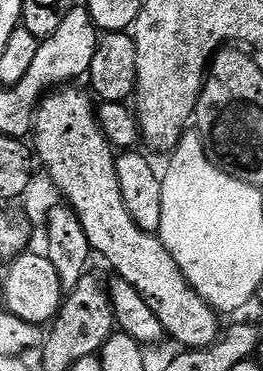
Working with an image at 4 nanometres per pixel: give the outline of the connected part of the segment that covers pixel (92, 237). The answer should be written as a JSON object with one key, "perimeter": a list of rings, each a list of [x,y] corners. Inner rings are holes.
{"perimeter":[[[67,84],[42,99],[34,116],[33,149],[40,162],[42,157],[45,173],[55,182],[59,195],[78,213],[91,251],[97,257],[99,254],[117,277],[128,280],[128,284],[144,296],[148,308],[156,312],[156,320],[160,320],[171,339],[174,337],[179,342],[179,347],[202,350],[220,337],[219,311],[213,310],[191,288],[176,260],[172,260],[164,248],[162,239],[141,230],[136,220],[128,216],[124,196],[120,196],[120,180],[116,180],[116,151],[104,136],[95,103],[90,103],[91,95],[78,88]]]}

